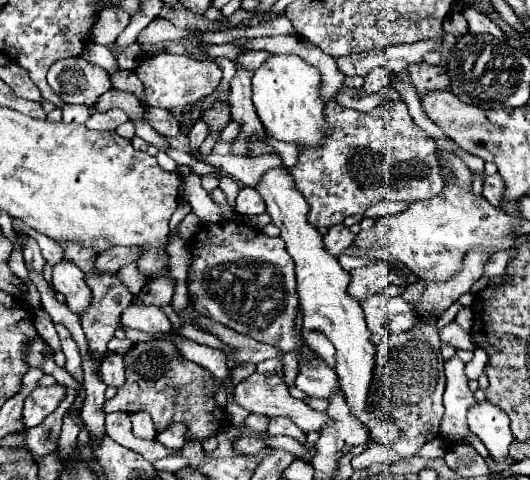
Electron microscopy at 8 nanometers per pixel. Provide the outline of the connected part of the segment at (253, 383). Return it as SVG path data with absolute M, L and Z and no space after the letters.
M255 372L235 386L231 400L249 412L259 412L265 416L289 416L303 432L313 432L313 428L323 430L325 424L329 422L327 412L317 412L305 400L297 400L287 392L283 374L257 374Z

